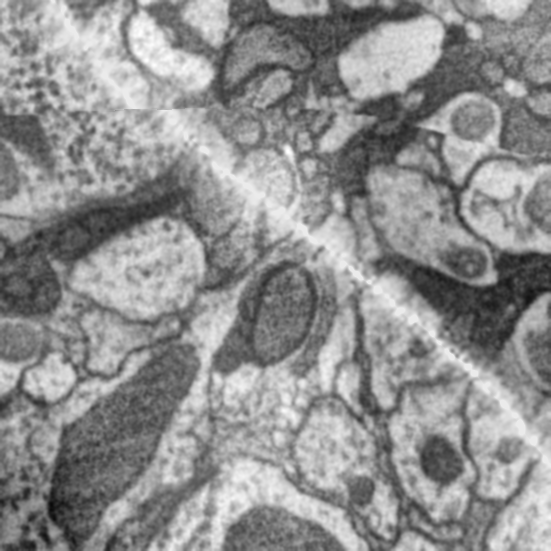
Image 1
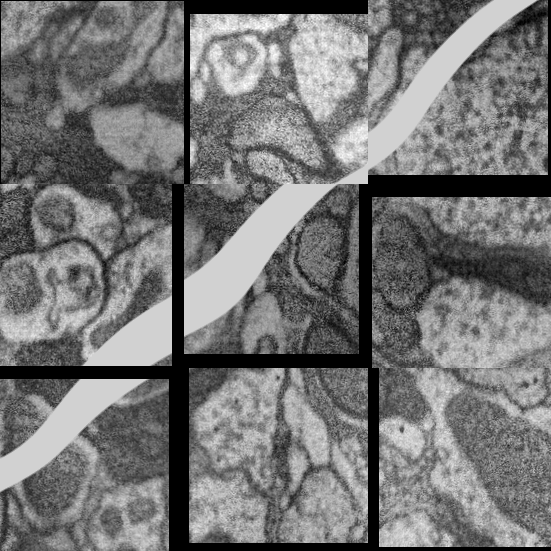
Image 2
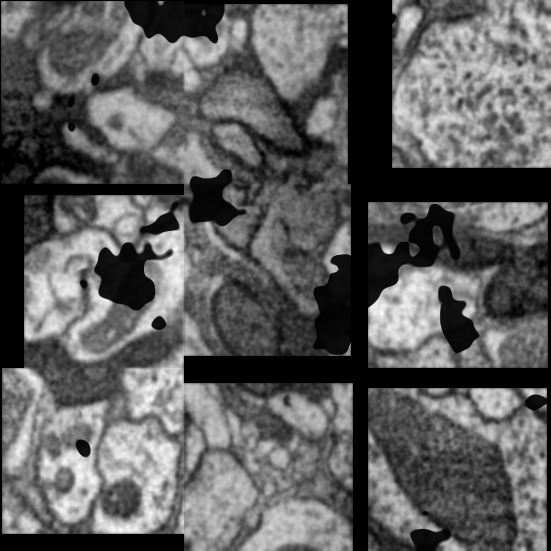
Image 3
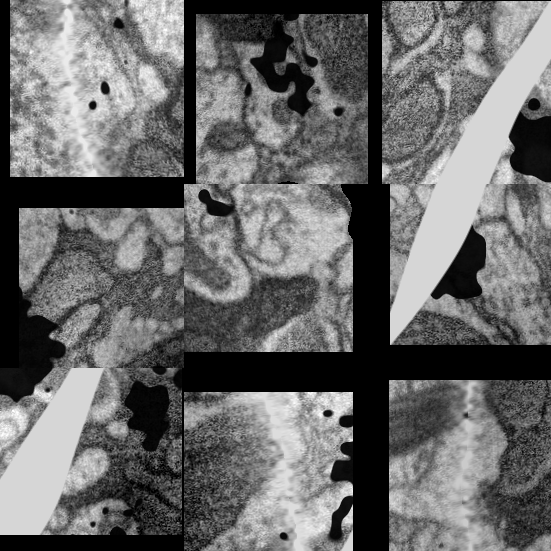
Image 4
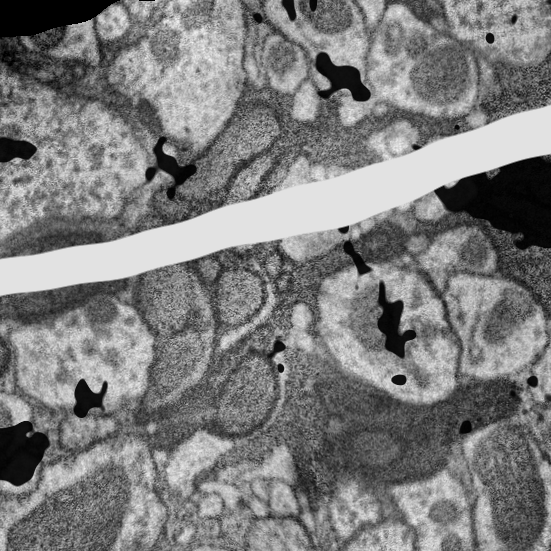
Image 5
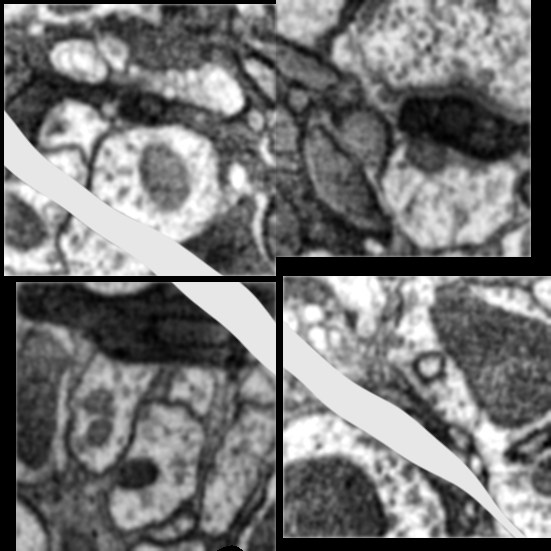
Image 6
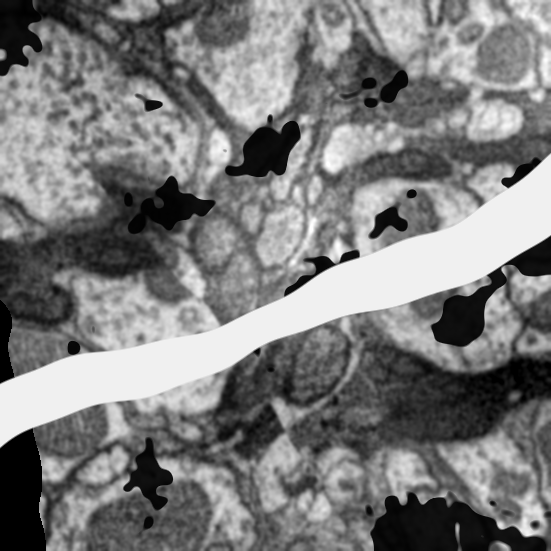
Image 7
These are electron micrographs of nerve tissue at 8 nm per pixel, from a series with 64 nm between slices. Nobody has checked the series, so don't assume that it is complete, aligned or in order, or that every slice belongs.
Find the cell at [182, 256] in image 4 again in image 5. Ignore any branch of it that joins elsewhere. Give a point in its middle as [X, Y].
[409, 67]

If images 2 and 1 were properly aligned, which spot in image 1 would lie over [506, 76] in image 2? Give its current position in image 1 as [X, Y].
[46, 42]

